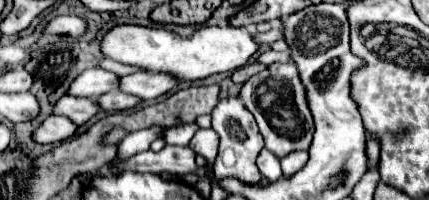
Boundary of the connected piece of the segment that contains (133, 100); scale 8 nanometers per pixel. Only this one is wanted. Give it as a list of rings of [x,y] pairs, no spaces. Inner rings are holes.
[[[115,90],[115,92],[107,92],[103,98],[99,98],[99,106],[105,112],[119,112],[119,110],[129,110],[135,108],[137,104],[141,104],[143,100],[137,96],[131,96],[123,90]]]

